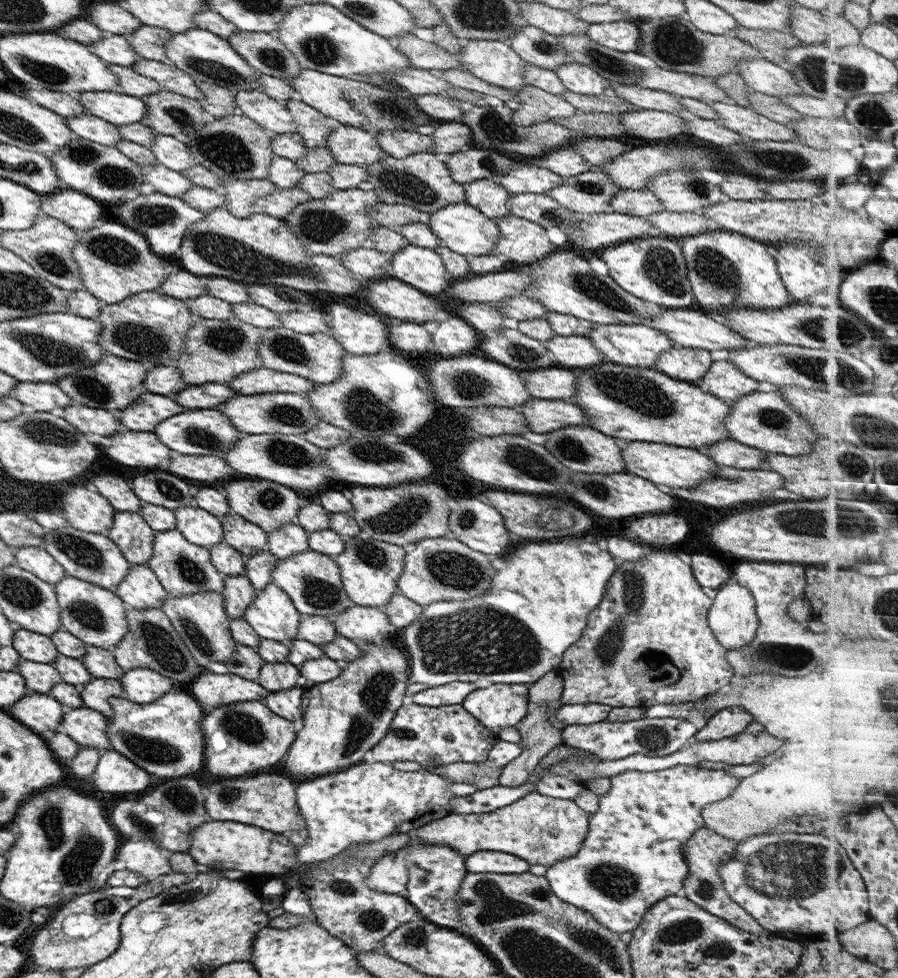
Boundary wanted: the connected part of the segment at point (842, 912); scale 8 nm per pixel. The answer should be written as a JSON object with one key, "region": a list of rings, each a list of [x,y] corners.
{"region":[[[812,826],[806,834],[791,832],[750,836],[736,843],[731,859],[719,865],[718,875],[728,897],[775,937],[799,943],[839,938],[871,919],[870,892],[862,872],[845,852],[841,841],[829,840],[827,844],[827,838],[819,834]]]}

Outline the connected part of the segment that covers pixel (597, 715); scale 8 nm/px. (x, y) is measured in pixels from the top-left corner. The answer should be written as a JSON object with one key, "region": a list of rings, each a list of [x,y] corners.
{"region":[[[562,704],[554,715],[563,726],[587,725],[605,721],[609,710],[606,704]]]}

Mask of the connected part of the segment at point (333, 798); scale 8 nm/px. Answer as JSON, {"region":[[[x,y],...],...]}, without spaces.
{"region":[[[368,759],[335,773],[319,775],[307,782],[299,783],[294,790],[294,796],[305,823],[306,843],[296,847],[295,868],[331,859],[352,844],[370,843],[390,834],[409,833],[413,828],[443,819],[450,814],[449,800],[453,797],[447,792],[447,786],[451,783],[450,778],[436,775],[425,768],[402,772],[393,768],[390,763],[370,762]]]}

